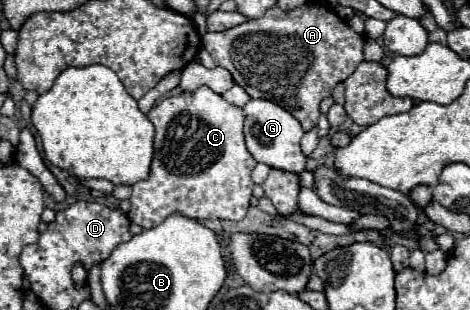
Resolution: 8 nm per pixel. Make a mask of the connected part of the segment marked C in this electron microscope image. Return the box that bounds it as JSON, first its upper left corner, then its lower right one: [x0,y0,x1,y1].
[128,86,256,228]

